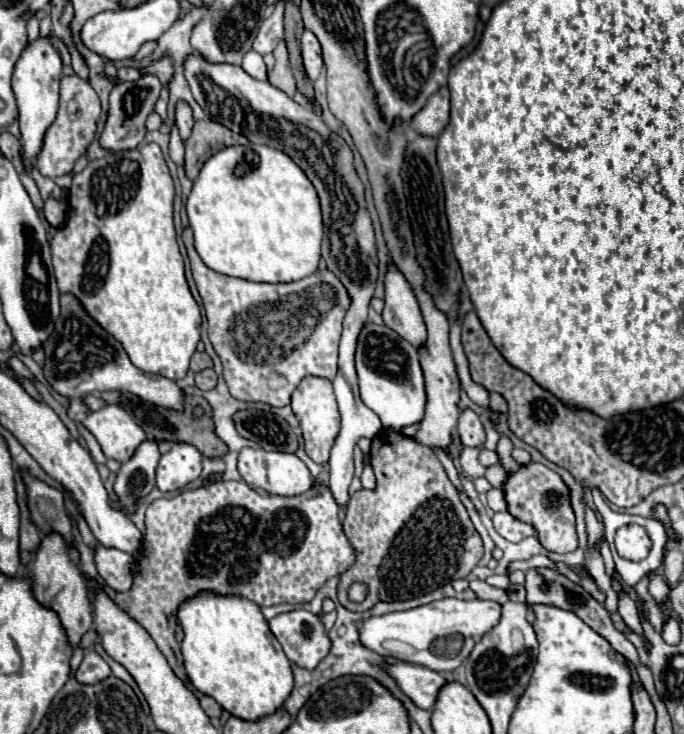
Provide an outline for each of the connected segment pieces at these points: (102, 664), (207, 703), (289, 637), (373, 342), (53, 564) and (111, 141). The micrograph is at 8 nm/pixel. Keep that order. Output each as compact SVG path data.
M92 649L84 655L84 661L80 663L80 667L76 669L76 681L82 685L92 685L92 683L100 683L102 679L106 679L110 675L110 667L108 663Z
M200 697L200 705L208 717L220 717L222 715L222 707L212 697Z
M294 609L270 619L270 629L280 641L286 657L304 667L314 669L330 651L330 639L318 615Z
M366 323L356 349L356 371L362 401L380 417L386 429L400 431L406 425L422 421L426 389L424 375L418 363L418 349L412 343L398 337L398 333L386 325Z
M52 531L42 537L40 547L36 549L34 557L34 569L32 569L32 581L34 581L34 593L36 599L44 605L54 609L60 615L60 621L64 625L64 631L68 635L68 641L78 647L80 637L92 627L92 605L90 605L90 591L88 583L80 569L80 553L74 545L68 545L68 541Z
M144 73L142 79L134 81L134 83L122 83L116 85L110 93L110 107L108 107L108 119L104 125L104 131L100 133L100 147L106 151L124 151L124 149L134 149L142 143L144 135L146 135L146 117L150 115L150 111L154 109L158 95L160 95L162 83L158 77Z

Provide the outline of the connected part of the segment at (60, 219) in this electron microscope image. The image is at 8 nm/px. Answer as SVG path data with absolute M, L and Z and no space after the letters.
M48 199L44 203L44 217L52 227L60 227L66 221L66 211L68 211L68 205L64 201Z

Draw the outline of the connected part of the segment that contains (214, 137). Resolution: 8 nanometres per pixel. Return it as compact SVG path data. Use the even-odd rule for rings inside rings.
M202 119L194 123L190 139L184 143L186 147L186 175L194 181L206 163L206 157L212 157L214 153L222 151L230 145L246 145L248 139L244 135L232 133L228 127L212 121Z

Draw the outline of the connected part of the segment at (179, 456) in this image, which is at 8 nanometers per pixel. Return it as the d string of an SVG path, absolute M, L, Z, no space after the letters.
M174 443L172 449L160 457L160 463L156 467L156 487L160 491L176 491L198 479L200 473L200 451L186 443Z

